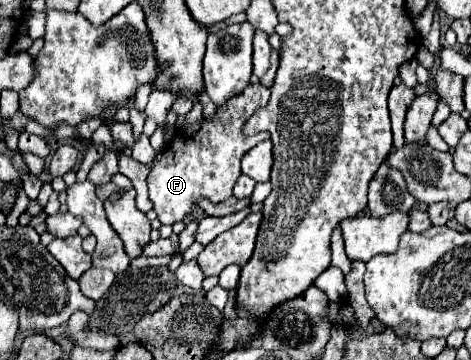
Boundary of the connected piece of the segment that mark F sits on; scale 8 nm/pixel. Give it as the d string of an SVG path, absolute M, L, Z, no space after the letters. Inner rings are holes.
M250 84L238 96L230 98L226 106L218 106L212 118L202 118L196 124L188 124L180 128L173 141L163 151L161 164L152 164L158 154L154 152L146 136L132 146L132 158L150 168L146 180L148 192L150 192L150 200L154 202L158 220L162 224L174 224L184 220L192 212L200 196L208 196L214 204L232 196L232 188L238 176L242 174L240 172L242 156L258 142L270 138L268 132L260 132L256 136L240 134L240 126L254 114L254 110L268 104L268 94L270 90L266 86Z

